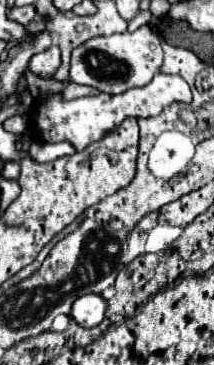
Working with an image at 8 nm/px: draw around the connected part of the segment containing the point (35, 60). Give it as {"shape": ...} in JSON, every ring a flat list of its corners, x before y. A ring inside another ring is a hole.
{"shape":[[52,44,48,50,40,52,40,54,34,54,30,58,30,70,38,76,54,76,54,72,58,70,60,66,60,48,56,44]]}

